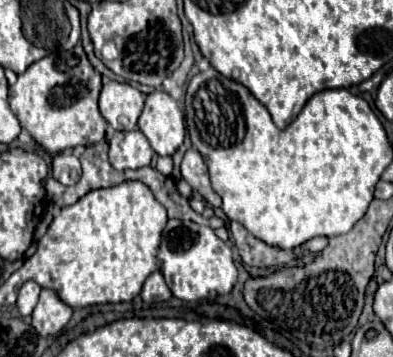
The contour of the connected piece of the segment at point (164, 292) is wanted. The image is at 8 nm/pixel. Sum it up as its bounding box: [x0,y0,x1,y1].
[141,270,171,304]

